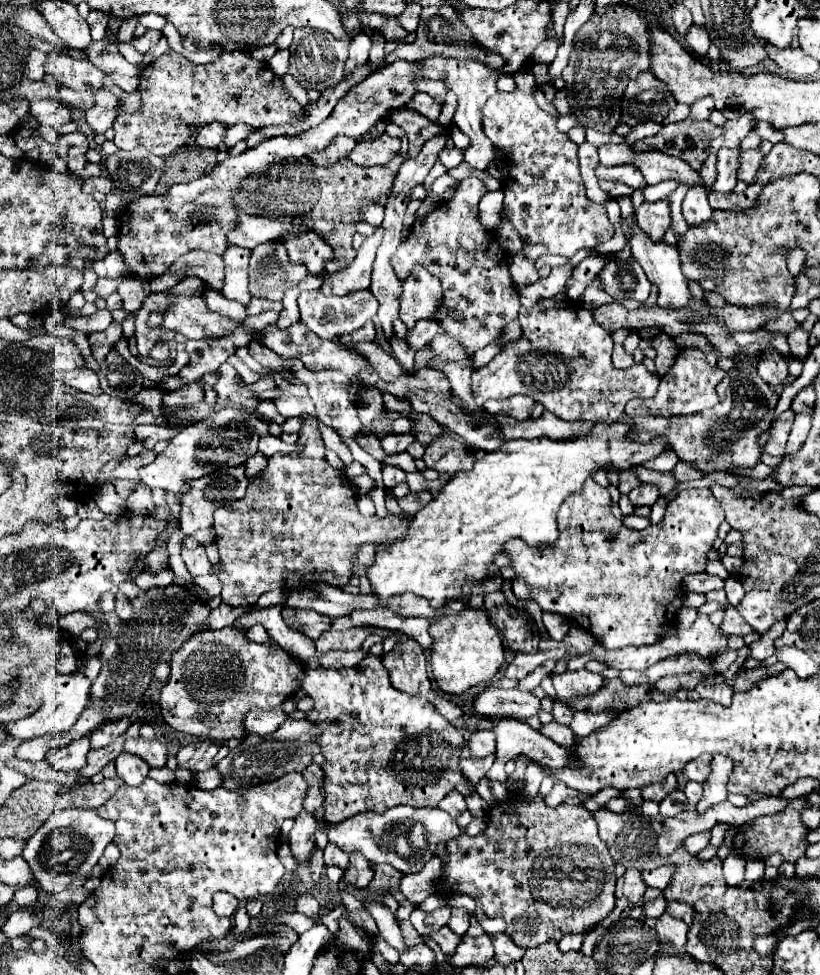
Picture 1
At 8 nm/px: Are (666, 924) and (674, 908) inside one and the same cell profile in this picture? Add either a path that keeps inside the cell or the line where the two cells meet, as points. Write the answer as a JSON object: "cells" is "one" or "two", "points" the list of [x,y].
{"cells":"two","points":[[666,911],[670,913],[670,915],[683,919],[684,923],[686,923],[686,925],[689,928]]}

